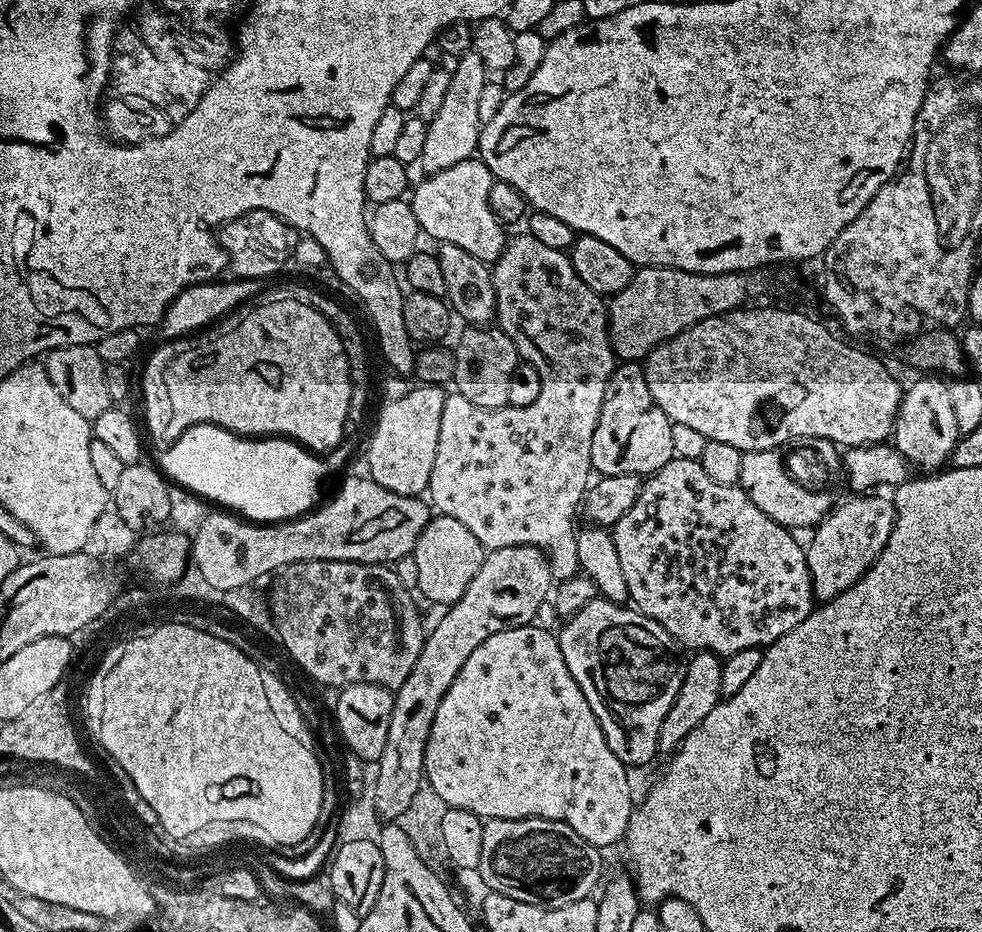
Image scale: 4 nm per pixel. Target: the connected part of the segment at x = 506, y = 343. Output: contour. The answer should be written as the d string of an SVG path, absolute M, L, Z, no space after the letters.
M468 326L457 338L452 348L454 374L452 384L455 391L466 402L483 408L507 408L510 377L518 362L518 344L498 326Z

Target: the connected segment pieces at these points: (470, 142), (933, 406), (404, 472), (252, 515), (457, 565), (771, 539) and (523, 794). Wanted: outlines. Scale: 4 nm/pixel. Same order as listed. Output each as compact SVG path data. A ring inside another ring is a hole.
M465 52L460 57L458 67L451 74L449 89L446 90L445 100L441 109L427 125L426 139L418 163L419 169L425 175L432 175L449 169L458 162L471 159L479 149L480 129L482 127L478 118L479 95L488 83L488 71L482 56L475 52Z
M924 374L919 378L921 380L903 389L890 440L913 469L920 468L916 470L932 474L951 461L962 434L958 430L958 417L954 415L954 402L950 402L948 384L936 374Z
M415 385L404 398L385 403L368 444L369 477L392 493L421 495L427 491L438 448L438 431L447 393L441 385Z
M195 424L187 428L174 443L167 445L165 452L168 453L158 464L179 487L197 497L205 496L213 500L216 503L213 505L223 506L252 522L283 522L305 515L317 503L316 495L320 492L320 483L328 468L340 468L351 458L352 448L348 444L351 443L341 442L321 458L287 438L245 438L214 424Z
M433 515L422 530L415 548L410 555L418 562L418 592L439 606L447 606L458 602L462 594L466 594L466 586L470 586L470 578L478 574L478 566L482 566L486 549L480 545L478 538L458 522L458 518Z
M673 458L670 462L666 462L666 466L662 466L662 470L658 470L647 477L640 485L640 493L634 502L634 506L630 510L626 510L626 514L622 514L622 518L618 518L618 522L612 525L610 531L614 542L614 550L618 550L618 563L622 565L622 574L626 577L629 601L634 605L636 611L654 618L658 622L658 626L665 628L674 637L677 644L685 649L697 652L713 652L715 656L721 658L730 654L738 654L738 650L750 650L751 648L763 650L778 638L782 638L790 630L794 630L794 626L801 624L811 614L814 607L812 579L808 569L808 553L805 545L803 543L799 544L792 537L795 535L789 529L783 528L782 525L774 522L769 516L762 514L762 510L758 510L758 506L754 506L754 502L745 494L743 488L735 484L722 486L722 482L714 482L714 478L710 478L710 474L706 474L706 470L702 470L698 460ZM724 532L733 532L732 565L728 569L719 568L716 564L704 565L704 552L710 551L715 544L722 543ZM687 564L689 568L688 576L680 576L680 568L686 567ZM751 588L752 612L728 612L728 608L734 607L739 602L740 592L748 592Z
M525 626L523 628L507 628L498 634L490 634L490 638L486 638L486 642L482 642L482 646L478 646L478 650L474 650L474 654L470 654L470 658L466 658L466 666L462 666L462 670L458 670L458 678L454 678L454 682L450 686L450 690L446 690L446 694L442 698L442 702L438 706L438 714L434 714L434 726L430 730L430 738L426 742L426 758L424 759L424 778L427 787L432 787L432 792L438 799L448 808L461 808L467 812L472 812L475 816L487 818L490 820L525 820L528 816L537 816L543 820L560 820L566 826L570 826L574 830L578 830L578 834L582 834L582 838L586 838L586 842L590 842L595 848L607 850L611 844L619 845L624 839L624 833L628 831L628 824L632 820L634 811L634 800L632 804L632 784L628 781L629 769L614 754L614 750L610 750L610 746L606 742L606 738L602 734L602 726L598 722L598 718L594 718L594 710L590 710L590 702L586 702L586 694L582 694L582 690L578 690L578 682L574 682L574 678L570 674L570 670L566 670L566 658L562 658L562 650L560 649L559 639L555 635L552 636L544 628L536 628L537 626Z

